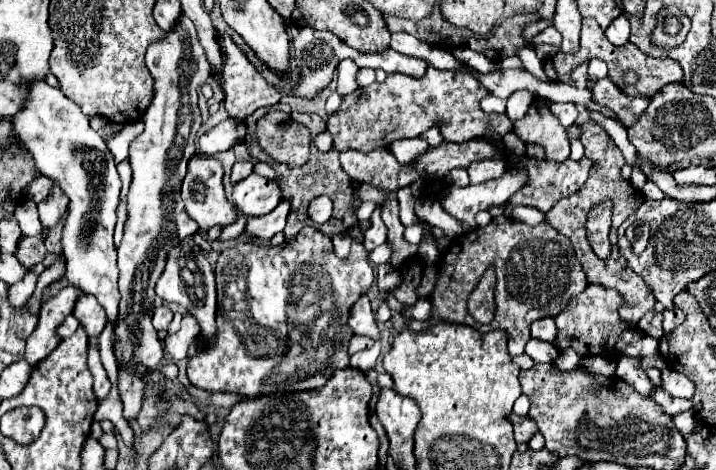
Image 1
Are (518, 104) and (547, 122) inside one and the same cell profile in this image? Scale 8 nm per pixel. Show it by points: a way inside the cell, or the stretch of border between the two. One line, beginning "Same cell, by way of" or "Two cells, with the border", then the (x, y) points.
Two cells, with the border (513, 123), (516, 123), (518, 120), (520, 120), (520, 118), (523, 118), (528, 113), (529, 107), (534, 103), (535, 98)

